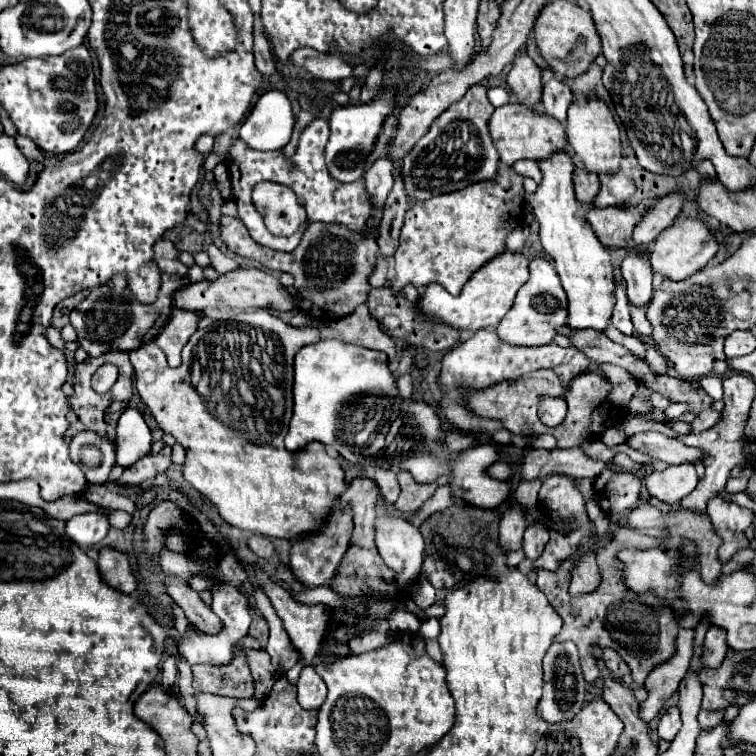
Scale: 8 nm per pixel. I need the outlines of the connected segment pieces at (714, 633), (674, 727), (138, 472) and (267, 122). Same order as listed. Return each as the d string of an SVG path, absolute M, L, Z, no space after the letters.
M710 626L706 632L706 640L704 640L704 666L716 668L722 664L724 656L726 656L728 644L726 644L726 630L718 628L718 626Z
M672 706L662 714L662 718L658 722L658 736L672 742L674 736L678 734L678 730L680 730L680 708Z
M164 446L158 454L146 454L136 464L128 466L118 478L120 486L140 486L140 482L154 478L154 470L162 470L162 458L170 458L172 448Z
M268 90L240 126L240 140L254 150L282 150L292 136L294 114L288 96Z

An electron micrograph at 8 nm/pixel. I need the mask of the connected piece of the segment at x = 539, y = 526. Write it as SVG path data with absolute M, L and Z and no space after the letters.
M530 522L526 532L524 532L524 546L522 546L522 550L526 552L526 556L530 560L536 560L542 554L548 538L550 538L550 532L548 532L548 528L542 522Z

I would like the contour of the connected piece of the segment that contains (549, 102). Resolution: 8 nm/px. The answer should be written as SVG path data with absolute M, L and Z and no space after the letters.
M552 78L550 82L544 84L542 106L544 106L544 112L548 116L552 116L554 120L566 122L566 112L568 112L568 106L572 102L574 102L574 94L564 82Z

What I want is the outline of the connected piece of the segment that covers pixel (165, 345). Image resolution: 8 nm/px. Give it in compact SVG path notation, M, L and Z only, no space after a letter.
M172 308L172 318L168 318L168 326L164 326L164 330L152 340L158 348L166 352L166 356L170 356L170 362L174 362L176 368L180 366L180 350L198 330L200 318L200 312Z

